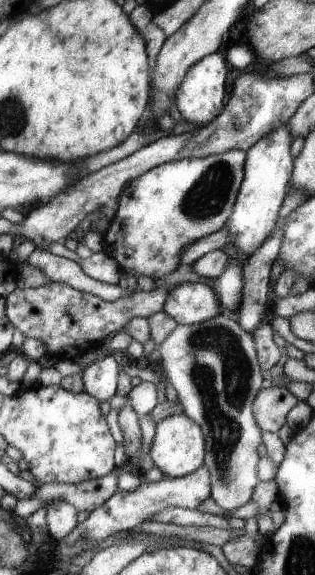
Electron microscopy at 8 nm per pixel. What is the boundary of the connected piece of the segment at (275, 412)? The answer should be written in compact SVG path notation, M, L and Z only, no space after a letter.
M267 385L256 394L255 418L264 431L278 432L286 421L286 415L299 399L286 386Z

